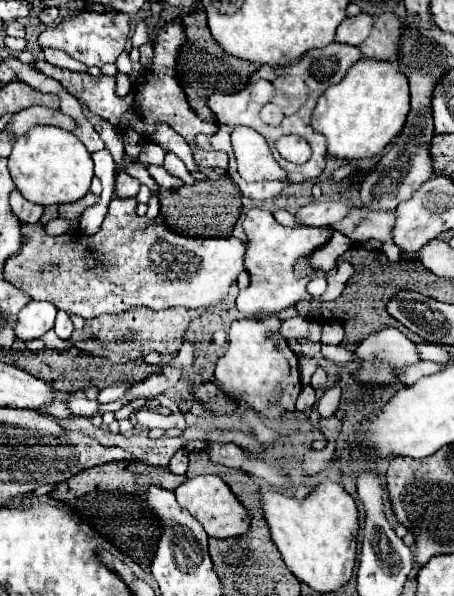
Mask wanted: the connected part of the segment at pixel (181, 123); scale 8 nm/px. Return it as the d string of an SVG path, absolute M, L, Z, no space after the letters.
M170 22L166 24L156 40L154 40L154 60L152 60L152 66L144 72L146 76L146 82L144 86L134 86L132 92L126 96L126 98L120 98L116 92L114 92L114 86L116 86L116 78L114 76L104 76L100 74L98 78L90 76L88 72L68 72L68 70L62 70L62 68L56 68L44 60L38 60L36 62L36 70L44 72L46 76L52 76L56 80L60 80L68 92L74 92L76 98L84 100L86 106L90 108L92 114L104 118L104 120L110 120L116 128L124 128L124 126L132 126L140 136L148 138L148 134L152 132L154 124L158 122L166 122L170 124L170 128L174 128L186 142L188 146L192 148L192 154L196 158L196 162L200 166L208 166L208 168L226 168L228 166L228 156L224 152L214 152L214 150L202 150L198 144L196 144L196 136L198 134L206 134L206 136L212 136L216 134L216 122L204 122L200 120L192 108L188 106L186 102L186 96L178 84L178 78L176 78L176 52L180 48L180 44L184 42L184 30L182 30L182 24L180 22Z

